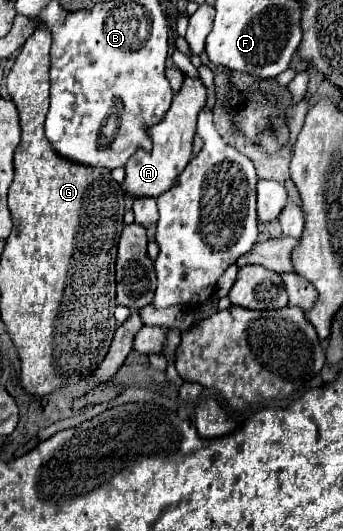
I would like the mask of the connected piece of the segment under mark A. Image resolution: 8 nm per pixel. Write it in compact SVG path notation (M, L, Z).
M186 76L182 82L180 92L174 94L172 106L170 110L164 114L164 118L152 126L148 126L146 134L152 140L152 150L146 152L136 150L136 154L128 160L126 164L126 178L122 182L124 192L132 194L132 196L160 196L164 190L168 190L168 186L172 186L176 174L180 174L180 170L184 170L184 166L190 162L192 156L192 138L196 134L196 120L200 110L206 106L208 94L206 94L206 86L202 82L202 78L190 78Z

